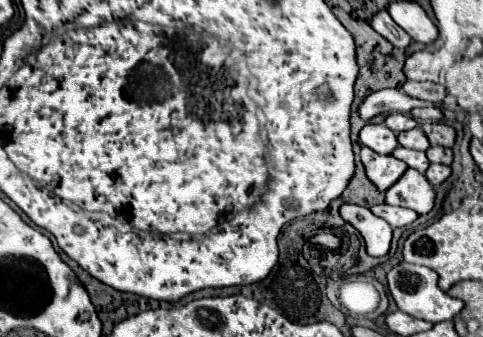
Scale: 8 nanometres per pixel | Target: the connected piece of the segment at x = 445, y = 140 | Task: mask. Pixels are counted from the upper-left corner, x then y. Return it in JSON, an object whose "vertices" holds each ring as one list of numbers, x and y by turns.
{"vertices":[[426,122,426,124,422,126,422,130,424,130,424,134,428,136,430,144,442,144,442,146,452,148,454,138,456,138,454,128,446,126,446,124,442,124,442,122]]}

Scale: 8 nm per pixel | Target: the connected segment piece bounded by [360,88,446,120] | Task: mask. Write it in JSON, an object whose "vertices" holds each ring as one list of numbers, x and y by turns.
{"vertices":[[388,88,388,90,380,90,380,92,370,94,364,100,364,104,360,106,360,116,364,120,370,120,372,116,376,116,380,112,410,112,412,108,418,108,418,106,440,106,440,108,444,108,446,104,428,104,424,100,410,98,402,90]]}

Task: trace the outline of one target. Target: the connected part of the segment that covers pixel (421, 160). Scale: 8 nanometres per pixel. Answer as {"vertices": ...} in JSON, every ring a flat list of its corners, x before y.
{"vertices":[[398,146,392,154,398,156,400,160,404,160,408,166,412,166,412,168,418,170,418,172,426,172,426,168,428,168,428,164,430,164,428,158,426,158,426,154,424,154,424,152,418,152,418,150,408,150,408,148]]}

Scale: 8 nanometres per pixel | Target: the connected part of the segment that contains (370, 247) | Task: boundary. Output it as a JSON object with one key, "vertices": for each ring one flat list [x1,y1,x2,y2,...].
{"vertices":[[356,204,340,206,340,216,352,224,366,242,366,252,370,256,386,256,392,242,392,228,374,216,368,208]]}

